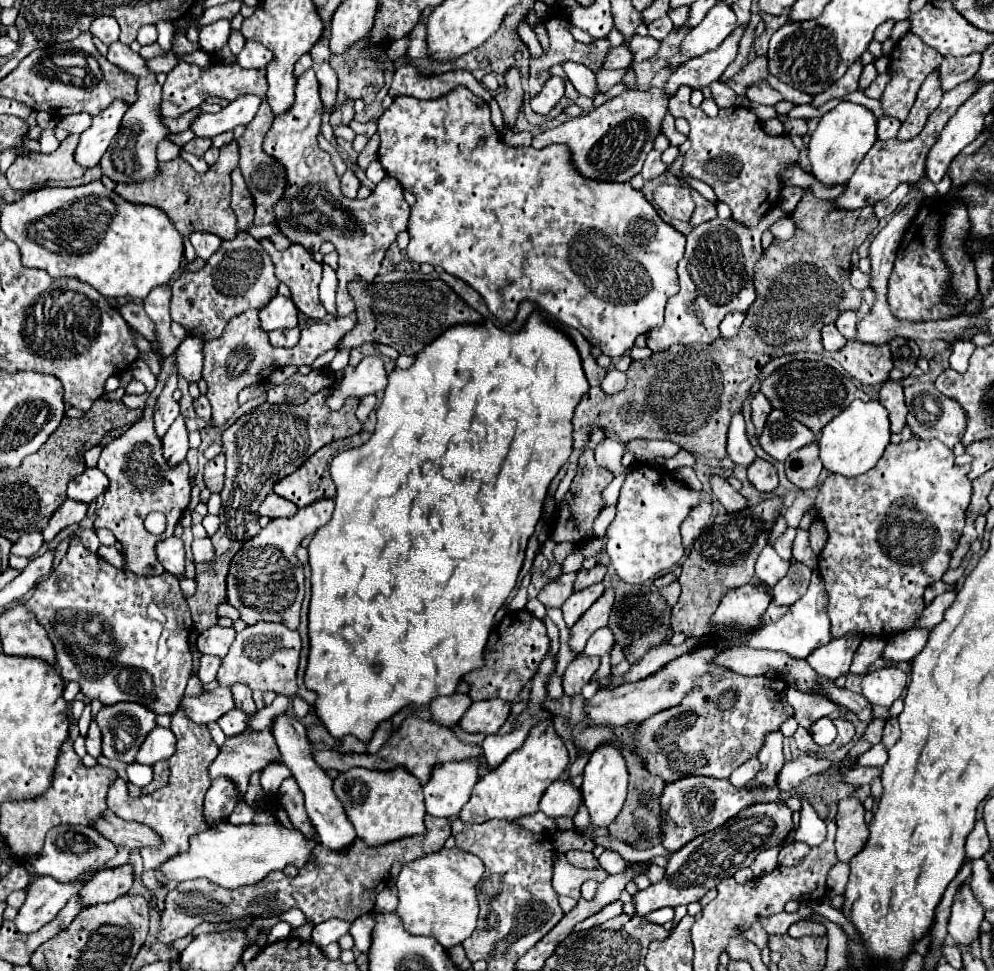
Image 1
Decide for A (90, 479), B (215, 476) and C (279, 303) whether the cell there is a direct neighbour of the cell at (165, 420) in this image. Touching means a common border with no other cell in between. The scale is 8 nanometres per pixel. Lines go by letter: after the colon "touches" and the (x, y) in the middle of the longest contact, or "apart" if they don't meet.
A: apart
B: apart
C: apart

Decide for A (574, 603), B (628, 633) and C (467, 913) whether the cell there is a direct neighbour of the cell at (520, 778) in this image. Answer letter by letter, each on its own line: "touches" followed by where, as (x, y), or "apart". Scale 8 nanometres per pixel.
A: apart
B: apart
C: apart

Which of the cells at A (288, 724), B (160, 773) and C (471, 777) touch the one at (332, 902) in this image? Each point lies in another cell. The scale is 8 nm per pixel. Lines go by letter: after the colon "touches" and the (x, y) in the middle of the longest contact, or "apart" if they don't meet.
A: touches (337, 851)
B: apart
C: touches (437, 816)

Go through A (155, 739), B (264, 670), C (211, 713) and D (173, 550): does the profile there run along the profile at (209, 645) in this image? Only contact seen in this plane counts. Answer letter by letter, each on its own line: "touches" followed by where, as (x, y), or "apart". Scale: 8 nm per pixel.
A: apart
B: touches (230, 646)
C: apart
D: apart

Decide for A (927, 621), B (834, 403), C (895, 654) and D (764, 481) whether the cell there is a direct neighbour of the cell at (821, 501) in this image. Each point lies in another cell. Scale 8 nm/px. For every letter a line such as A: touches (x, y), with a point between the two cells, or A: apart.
A: touches (919, 616)
B: apart
C: touches (900, 631)
D: apart

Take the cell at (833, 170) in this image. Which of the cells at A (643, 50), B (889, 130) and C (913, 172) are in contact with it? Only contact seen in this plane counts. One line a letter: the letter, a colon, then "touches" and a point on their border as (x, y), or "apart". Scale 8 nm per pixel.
A: apart
B: touches (876, 129)
C: touches (859, 163)

